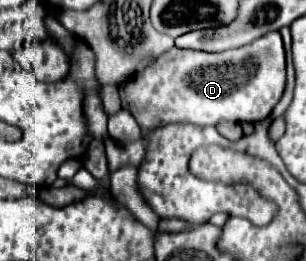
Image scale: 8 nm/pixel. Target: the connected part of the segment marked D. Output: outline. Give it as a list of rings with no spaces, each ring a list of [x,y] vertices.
[[[278,31],[222,53],[178,49],[160,55],[146,73],[120,85],[122,107],[128,109],[142,133],[168,123],[216,127],[220,121],[256,123],[266,119],[282,97],[286,85],[286,59]]]

